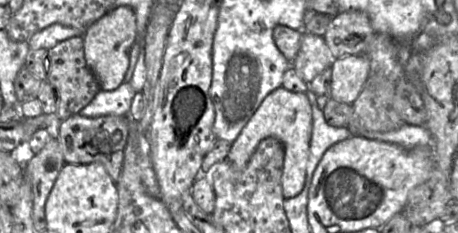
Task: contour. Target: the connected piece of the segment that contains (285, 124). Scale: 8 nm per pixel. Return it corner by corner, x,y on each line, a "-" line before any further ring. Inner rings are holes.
282,86
271,92
261,103
257,111
250,118
242,129
238,138
230,145
227,160
236,170
243,170
261,140
273,137
279,140
285,149
282,192
285,199
297,196
304,188
306,178
306,168
309,157
310,139
312,134
312,108
306,93
294,93
286,90

